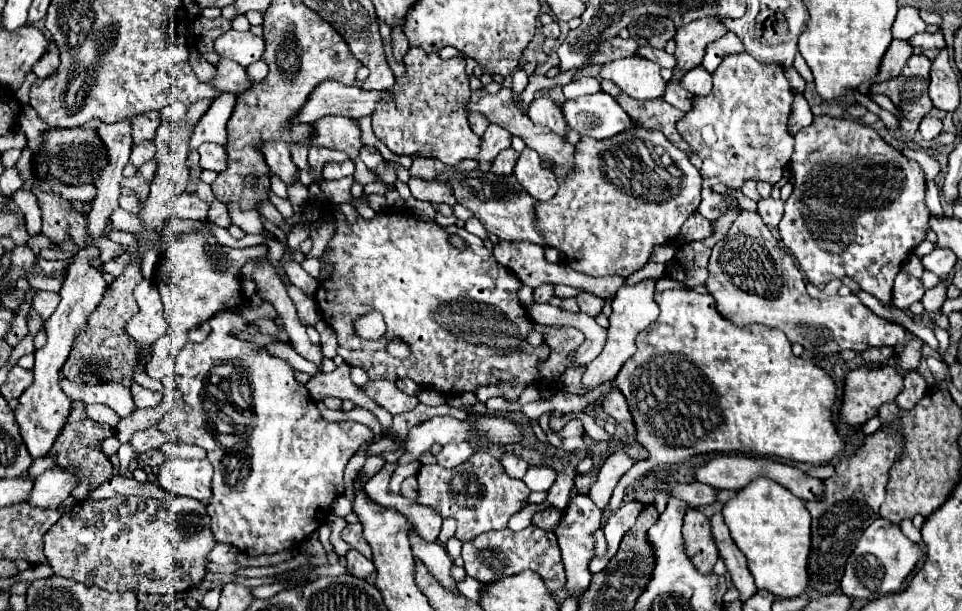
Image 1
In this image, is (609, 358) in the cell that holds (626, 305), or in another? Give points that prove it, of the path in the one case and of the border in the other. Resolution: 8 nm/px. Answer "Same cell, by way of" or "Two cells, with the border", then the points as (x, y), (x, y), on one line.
Same cell, by way of (621, 354)

